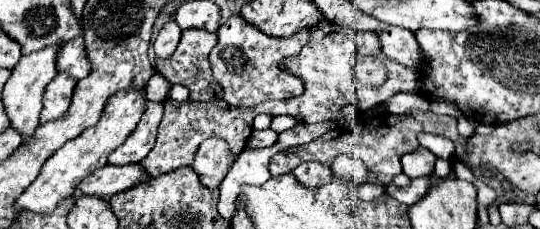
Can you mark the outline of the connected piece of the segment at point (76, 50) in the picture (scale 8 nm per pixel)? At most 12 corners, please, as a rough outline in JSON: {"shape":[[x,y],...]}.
{"shape":[[82,37],[58,49],[56,69],[84,79],[90,73]]}

